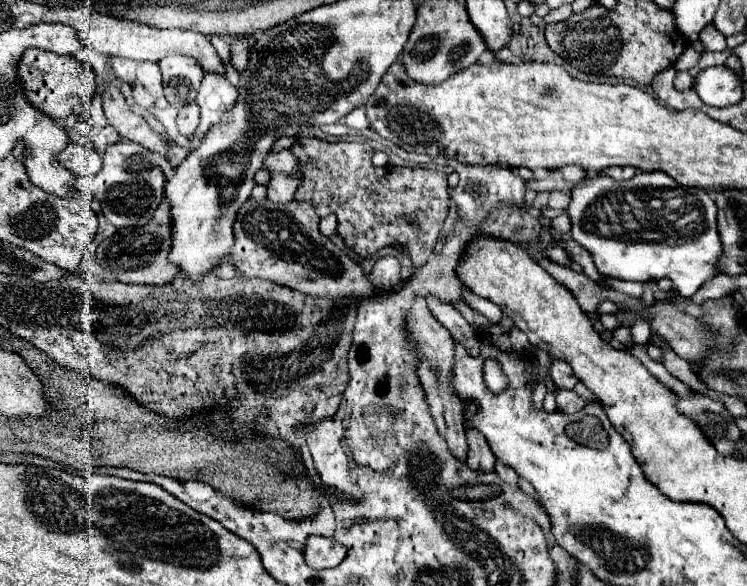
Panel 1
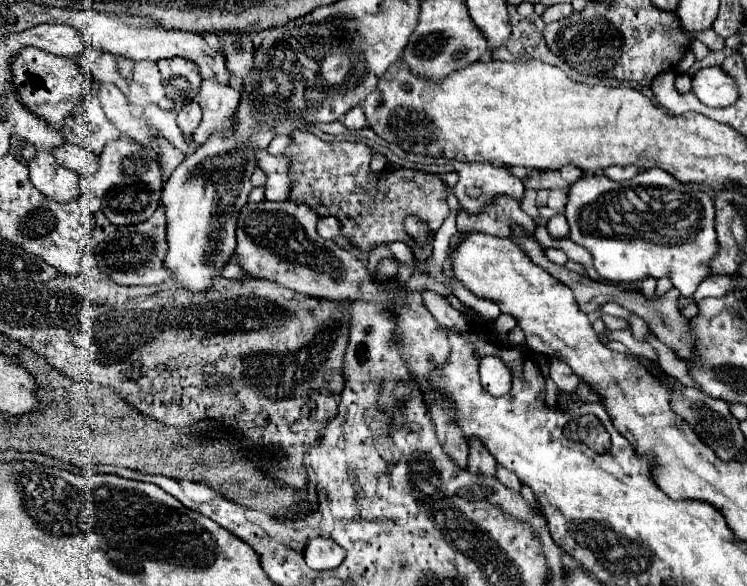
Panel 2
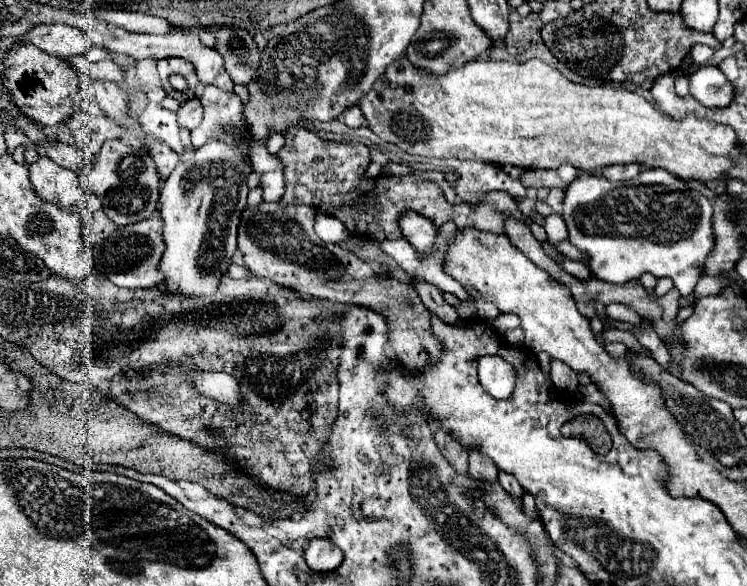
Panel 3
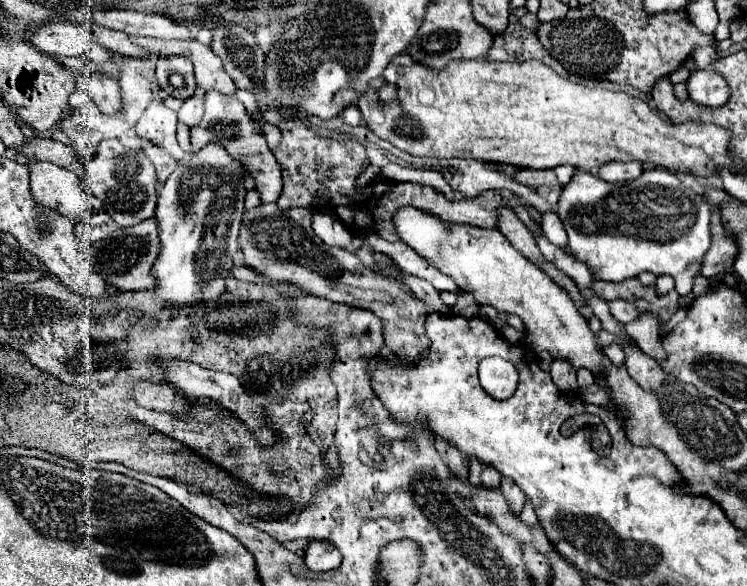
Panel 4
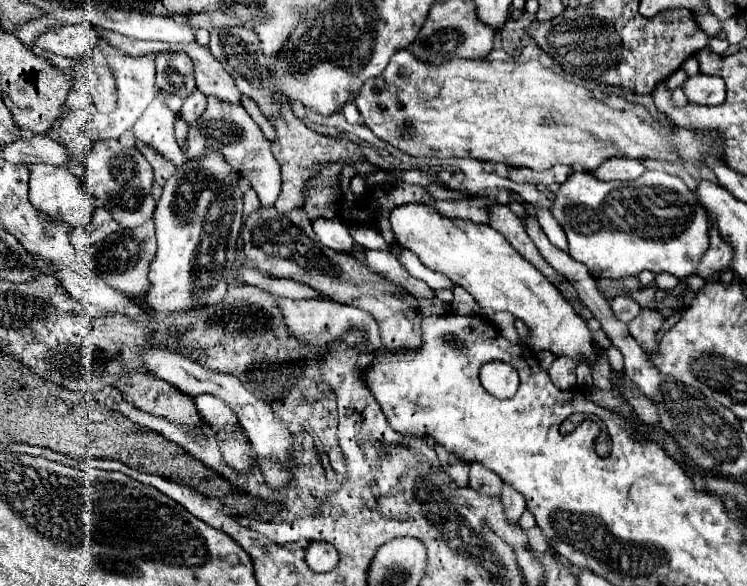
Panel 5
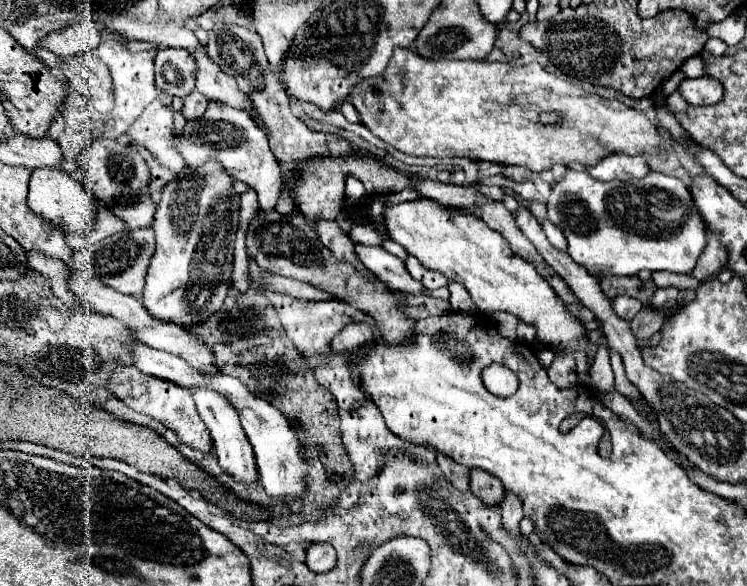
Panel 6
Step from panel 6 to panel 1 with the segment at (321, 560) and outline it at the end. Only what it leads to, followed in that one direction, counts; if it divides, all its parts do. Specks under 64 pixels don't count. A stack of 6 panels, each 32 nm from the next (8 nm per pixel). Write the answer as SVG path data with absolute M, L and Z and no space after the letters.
M308 536L306 548L304 548L306 564L322 570L322 568L336 568L346 558L346 548L336 542L334 538L324 536Z

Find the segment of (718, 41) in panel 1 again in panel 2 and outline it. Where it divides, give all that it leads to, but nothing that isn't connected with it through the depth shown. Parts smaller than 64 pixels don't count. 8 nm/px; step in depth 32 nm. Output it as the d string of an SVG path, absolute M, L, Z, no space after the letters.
M712 28L694 34L694 38L698 38L702 44L706 44L710 50L722 50L724 48L724 38L718 36Z

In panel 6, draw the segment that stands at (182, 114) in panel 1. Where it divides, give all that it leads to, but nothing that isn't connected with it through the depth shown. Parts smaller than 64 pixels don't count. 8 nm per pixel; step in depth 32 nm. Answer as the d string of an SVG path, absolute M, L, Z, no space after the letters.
M194 90L190 96L186 96L186 98L184 98L182 114L184 114L184 118L186 118L186 120L198 120L198 118L204 114L206 106L208 106L206 96Z

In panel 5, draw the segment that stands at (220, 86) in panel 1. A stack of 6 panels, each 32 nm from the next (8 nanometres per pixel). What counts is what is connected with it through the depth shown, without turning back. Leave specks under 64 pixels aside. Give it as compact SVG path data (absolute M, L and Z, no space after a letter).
M216 96L206 98L206 112L202 114L200 122L188 126L188 158L198 158L204 154L204 150L214 148L220 150L226 158L226 162L240 172L244 180L252 184L252 188L258 192L262 206L272 206L276 198L280 196L280 164L276 164L276 158L270 152L270 142L264 138L258 124L250 118L250 114L244 110L242 104L228 104L228 100L220 100Z

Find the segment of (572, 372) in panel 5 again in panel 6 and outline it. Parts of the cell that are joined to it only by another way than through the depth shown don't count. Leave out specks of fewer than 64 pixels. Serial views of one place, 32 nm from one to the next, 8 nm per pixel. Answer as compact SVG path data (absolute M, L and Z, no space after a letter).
M570 354L556 356L552 366L548 368L548 376L550 376L552 384L556 384L558 388L574 388L578 384L574 358Z

